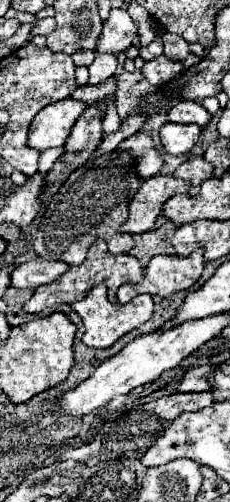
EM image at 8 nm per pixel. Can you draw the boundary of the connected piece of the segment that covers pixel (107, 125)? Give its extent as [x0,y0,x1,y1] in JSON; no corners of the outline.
[102,95,120,137]

